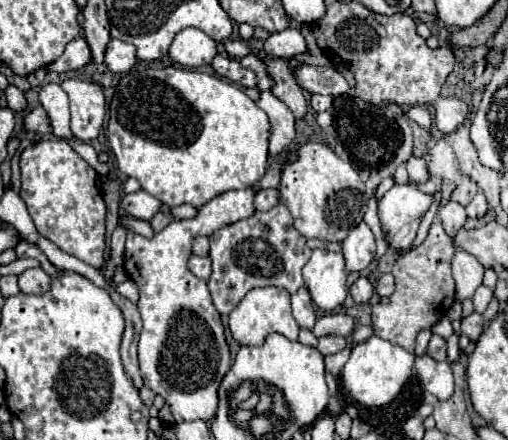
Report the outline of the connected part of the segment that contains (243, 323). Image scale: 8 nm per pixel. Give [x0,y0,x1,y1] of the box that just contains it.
[229,286,299,346]

